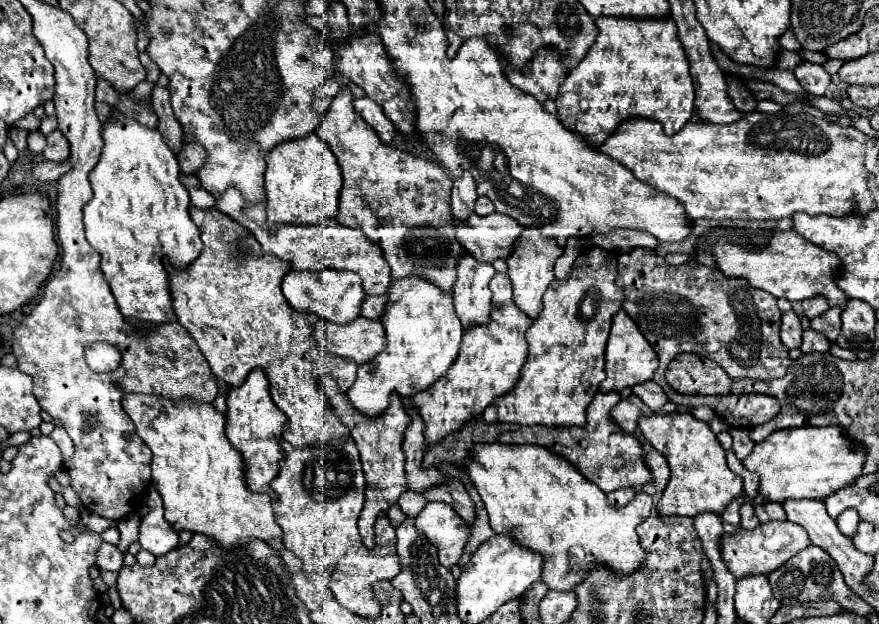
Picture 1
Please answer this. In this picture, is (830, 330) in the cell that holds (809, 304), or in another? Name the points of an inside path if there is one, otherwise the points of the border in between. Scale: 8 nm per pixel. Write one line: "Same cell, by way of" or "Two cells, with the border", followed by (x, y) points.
Two cells, with the border (810, 319), (815, 318), (816, 316), (820, 316), (820, 314), (824, 314), (824, 312), (827, 312), (831, 307)

